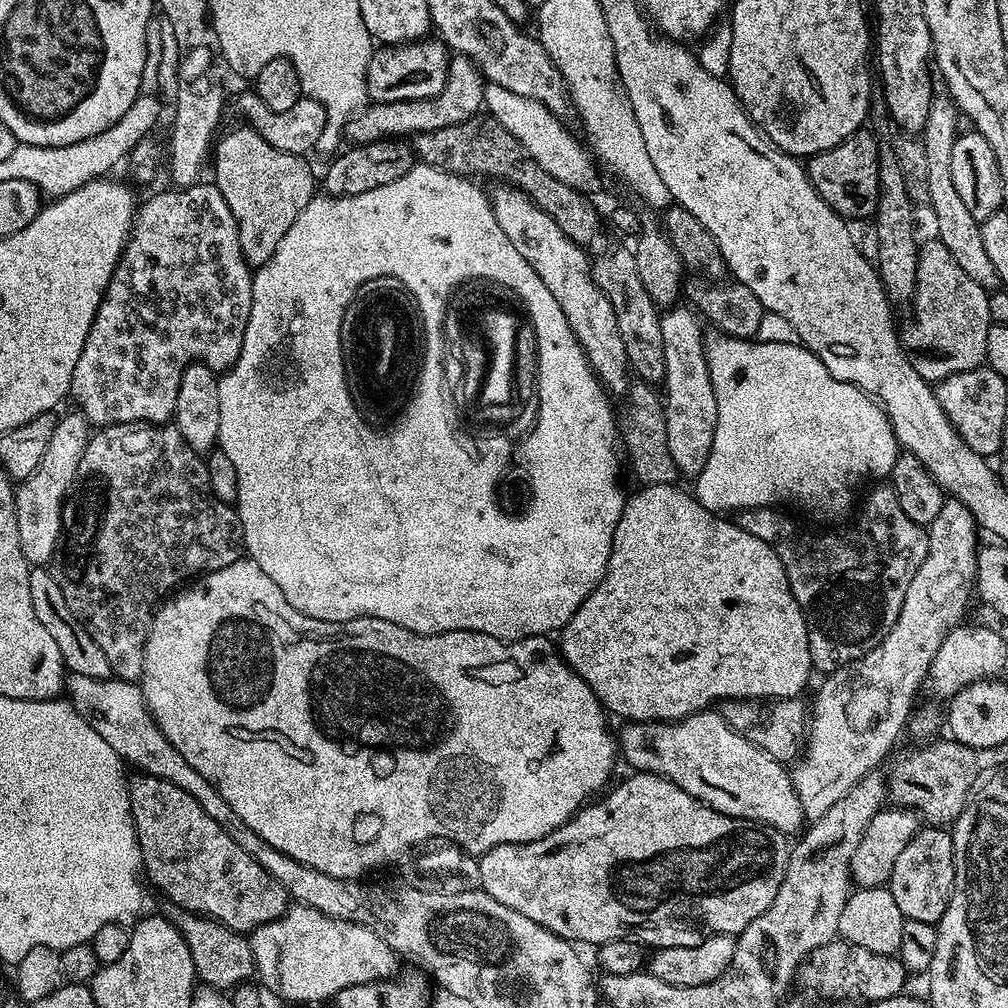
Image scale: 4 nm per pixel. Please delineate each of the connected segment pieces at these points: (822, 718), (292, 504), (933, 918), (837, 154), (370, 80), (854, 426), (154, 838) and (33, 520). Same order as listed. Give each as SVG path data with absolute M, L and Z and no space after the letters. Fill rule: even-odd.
M948 498L938 518L927 525L926 531L926 558L922 558L918 574L914 574L914 578L910 578L910 586L906 586L906 598L894 626L847 671L831 673L825 679L828 681L817 690L816 701L810 704L810 719L807 722L806 739L802 744L802 755L790 768L792 785L800 804L806 809L809 821L822 818L822 814L826 814L826 810L830 810L838 798L845 796L869 772L879 769L884 759L889 759L888 751L895 746L900 732L902 736L907 729L914 712L912 703L916 700L916 691L922 688L927 679L928 667L930 662L934 662L934 654L938 654L938 646L942 646L944 635L965 619L964 607L968 604L968 595L973 595L976 579L976 520L961 500Z
M417 163L417 164L416 164L416 165L415 165L415 166L414 166L414 167L412 167L412 169L411 169L411 170L409 170L409 172L407 172L407 173L406 173L406 174L402 174L402 178L394 178L394 182L386 182L386 186L378 186L378 187L377 187L377 188L375 188L375 189L374 189L374 190L366 190L366 194L358 194L358 195L357 195L357 196L334 196L334 197L331 197L331 196L329 196L329 195L327 195L327 194L320 194L320 195L317 195L317 196L316 196L316 197L315 197L315 198L313 198L313 199L312 199L312 200L311 200L311 201L310 201L310 203L309 203L309 204L308 204L308 205L307 205L307 206L306 206L306 210L302 210L302 211L301 211L301 212L300 212L300 213L299 213L299 214L298 214L298 218L297 218L297 219L296 219L296 221L295 221L295 222L294 222L294 226L290 226L290 230L286 230L286 238L282 238L282 242L278 242L278 250L274 250L274 254L273 254L273 255L272 255L272 257L271 257L271 258L269 258L269 259L268 259L268 262L267 262L267 264L265 264L265 265L263 265L263 266L260 266L260 267L257 267L257 268L256 268L256 269L255 269L255 272L254 272L254 275L253 275L253 278L252 278L252 305L251 305L251 306L250 306L250 318L249 318L249 319L248 319L248 321L247 321L247 322L246 322L246 334L245 334L245 335L244 335L244 337L243 337L243 338L242 338L242 350L241 350L241 351L240 351L240 353L239 353L239 354L238 354L238 358L237 358L237 359L236 359L236 362L235 362L235 364L233 364L233 365L232 365L232 367L231 367L231 368L229 368L229 369L228 369L228 371L227 371L227 372L225 372L225 373L223 373L223 375L221 375L221 376L220 376L220 377L219 377L219 382L220 382L220 385L219 385L219 386L218 386L218 448L219 448L219 451L221 451L221 452L224 452L224 453L225 453L225 454L226 454L226 458L230 458L230 462L234 462L234 470L235 470L235 472L236 472L236 473L237 473L237 474L238 474L238 494L237 494L237 495L236 495L236 503L235 503L235 505L234 505L234 507L235 507L235 509L236 509L236 513L238 513L238 514L239 514L239 515L240 515L240 525L241 525L241 526L242 526L242 530L243 530L243 531L244 531L244 547L245 547L245 549L246 549L246 552L247 552L247 555L248 555L248 556L249 556L249 557L250 557L250 559L252 559L252 561L253 561L253 562L254 562L254 563L255 563L255 564L257 564L257 565L258 565L258 566L262 566L262 570L266 570L266 574L267 574L267 575L268 575L268 576L269 576L269 577L270 577L270 579L272 579L272 581L274 581L274 586L278 586L278 590L282 590L282 594L286 594L286 602L290 602L290 606L294 606L294 610L298 610L298 611L299 611L299 612L301 612L301 613L302 613L302 614L306 614L306 615L307 615L307 616L309 616L309 617L310 617L310 618L318 618L318 619L319 619L319 620L329 620L329 621L330 621L330 622L338 622L338 623L339 623L339 624L343 624L343 623L344 623L344 621L346 621L346 620L353 620L353 619L354 619L354 618L358 618L358 617L359 617L359 616L369 616L369 617L370 617L370 618L382 618L382 619L383 619L383 620L385 620L385 621L386 621L386 622L394 622L394 626L402 626L402 627L403 627L403 628L405 628L405 629L406 629L406 630L410 630L410 631L411 631L411 632L417 632L417 633L418 633L418 634L422 634L422 635L423 635L423 636L429 636L429 635L430 635L430 634L442 634L442 633L443 633L443 632L457 632L457 631L458 631L458 630L466 630L466 631L467 631L467 632L481 632L481 633L482 633L482 634L490 634L490 635L491 635L491 636L493 636L493 637L494 637L494 638L498 638L498 639L499 639L499 640L523 640L523 639L524 639L524 637L525 637L525 636L542 636L542 635L545 635L545 634L552 634L552 633L555 633L555 632L556 632L556 631L557 631L557 630L559 630L559 629L562 629L562 628L564 628L564 627L565 627L565 626L566 626L566 622L570 622L570 618L571 618L571 617L572 617L572 615L573 615L573 614L574 614L574 610L578 610L578 606L582 606L582 602L586 602L586 598L587 598L587 597L588 597L588 595L589 595L589 594L590 594L590 593L592 593L592 592L593 592L593 590L594 590L594 589L595 589L595 588L597 588L597 587L598 587L598 586L599 586L599 584L600 584L600 583L601 583L601 582L602 582L602 578L603 578L603 577L604 577L604 575L605 575L605 574L606 574L606 566L607 566L607 565L608 565L608 559L609 559L609 558L610 558L610 550L611 550L611 549L612 549L612 539L613 539L613 538L614 538L614 530L615 530L615 529L616 529L616 527L617 527L617 526L618 526L618 522L619 522L619 521L620 521L620 515L621 515L621 514L622 514L622 510L623 510L623 509L624 509L624 502L625 502L625 499L626 499L626 492L623 492L623 490L622 490L622 489L620 489L620 463L621 463L621 464L622 464L622 460L621 460L621 457L620 457L620 456L619 456L619 455L617 455L617 456L542 456L542 420L544 420L544 414L546 414L546 410L550 410L550 414L552 414L552 418L554 418L554 422L556 422L556 426L558 426L558 428L564 428L564 430L594 430L594 426L564 426L564 416L580 416L580 424L594 424L594 417L595 417L595 415L594 415L594 414L595 414L595 412L596 412L596 408L595 408L595 406L594 406L594 405L592 405L592 384L593 384L593 388L594 388L594 377L593 377L593 374L592 374L592 368L591 368L591 367L590 367L590 366L589 366L589 364L588 364L588 359L586 359L586 357L584 357L584 351L583 351L583 350L582 350L582 346L581 346L581 345L580 345L580 344L579 344L579 343L578 343L578 342L577 342L577 341L576 341L576 336L575 336L575 334L573 334L573 333L572 333L572 331L571 331L571 330L570 330L570 326L569 326L569 325L568 325L568 323L567 323L567 322L566 322L566 314L562 314L562 310L561 310L561 309L560 309L560 307L559 307L559 306L558 306L558 302L557 302L557 301L556 301L556 300L554 300L554 299L553 299L553 298L552 298L552 296L551 296L551 294L550 294L550 293L549 293L549 292L546 292L546 291L544 291L544 283L543 283L543 282L542 282L542 278L538 278L538 277L537 277L537 276L536 276L536 271L535 271L535 270L534 270L534 269L533 269L533 268L530 268L530 267L528 267L528 264L527 264L527 263L526 263L526 262L525 262L525 261L524 261L524 260L521 260L521 258L520 258L520 255L518 255L518 253L517 253L517 252L514 252L514 251L513 251L513 250L512 250L512 247L510 247L510 245L508 245L508 244L507 244L507 241L508 241L508 240L507 240L507 238L506 238L506 234L502 234L502 226L498 226L498 222L497 222L497 221L496 221L496 219L495 219L495 218L494 218L494 214L493 214L493 213L492 213L492 206L491 206L491 203L490 203L490 200L489 200L489 197L488 197L488 196L487 196L487 195L485 195L485 193L484 193L484 196L483 196L483 194L482 194L482 193L480 193L480 192L479 192L479 190L478 190L478 189L476 189L476 188L475 188L475 186L474 186L474 185L472 185L472 184L471 184L471 182L472 182L472 183L473 183L473 181L472 181L472 180L471 180L471 179L468 179L468 178L465 178L465 177L464 177L464 176L463 176L463 175L460 175L460 174L453 174L453 173L451 173L451 172L442 172L442 171L440 171L440 169L439 169L439 168L432 168L432 167L430 167L430 165L428 165L428 164L421 164L421 163ZM510 360L540 360L540 362L534 362L534 368L532 368L532 372L534 372L534 374L532 374L532 378L534 378L534 384L541 384L541 386L542 386L542 387L543 387L543 388L544 388L544 391L545 391L545 393L546 393L546 394L544 394L544 395L543 395L543 396L541 396L541 397L540 397L540 398L524 398L524 394L502 394L502 386L504 386L504 376L506 376L506 364L504 364L504 362L510 362Z
M924 826L910 842L906 842L906 850L898 854L898 862L894 862L886 887L894 894L894 902L898 910L902 910L905 920L937 925L942 914L946 914L946 906L952 897L955 873L956 855L951 831L940 826Z
M867 127L860 128L854 134L850 134L850 138L846 138L842 142L838 142L838 146L834 146L825 152L819 152L817 156L809 156L806 160L806 171L808 180L814 186L814 190L836 213L849 222L860 220L863 216L871 217L878 206L878 198L880 197L880 183L878 182L878 166L880 165L880 149L881 141L876 141L876 136L872 132L868 132Z
M436 38L377 47L370 58L366 74L368 100L378 104L389 104L434 98L448 82L449 59L449 49Z
M710 334L704 336L704 354L705 360L709 366L710 382L713 384L714 398L717 399L717 428L714 430L714 440L713 448L710 450L708 461L706 466L700 471L700 475L695 477L694 484L694 495L697 500L700 501L702 506L706 506L706 510L715 512L717 514L732 514L728 512L733 512L733 514L739 513L741 510L759 510L761 508L771 508L773 506L784 506L780 504L797 504L800 508L805 508L812 516L817 516L820 520L832 520L835 516L844 516L852 508L852 499L856 496L856 487L859 484L864 484L867 480L876 480L872 482L880 482L883 478L891 477L892 467L896 461L898 455L898 445L896 442L896 435L894 430L890 426L888 421L888 415L880 409L880 405L872 399L871 396L868 396L860 388L854 387L850 382L842 382L838 378L834 378L834 374L830 374L830 370L826 370L826 366L821 362L821 360L816 357L816 355L810 351L810 349L801 346L799 343L791 342L792 344L779 344L776 340L762 340L763 338L753 338L753 339L740 339L738 337L726 336L723 334Z
M136 774L129 779L128 797L140 843L143 871L147 879L148 876L152 879L154 887L161 888L176 903L177 909L206 916L241 934L250 934L258 926L274 922L288 911L288 891L269 872L262 870L262 866L258 866L258 862L254 862L254 858L250 858L250 854L246 854L246 850L242 850L242 846L238 846L222 826L218 826L218 822L214 822L214 818L210 818L210 814L206 814L190 794L186 794L186 790L157 776Z
M71 410L61 415L54 426L54 435L50 437L50 446L42 462L38 462L38 470L30 474L30 478L19 481L16 488L16 517L18 518L18 542L22 542L22 554L28 559L29 565L44 566L56 555L56 546L60 543L62 514L64 502L68 499L68 491L72 489L74 478L78 474L78 462L82 462L82 454L88 445L90 425L79 410Z

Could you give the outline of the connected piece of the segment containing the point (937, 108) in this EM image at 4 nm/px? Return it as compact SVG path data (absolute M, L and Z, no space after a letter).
M937 99L933 103L922 133L926 162L930 162L926 169L926 179L930 182L926 200L927 203L932 203L932 216L936 219L936 232L940 235L937 236L939 243L944 244L946 250L950 250L950 258L954 258L954 262L958 262L958 266L962 266L962 270L970 274L974 282L978 282L978 286L985 290L996 290L1001 287L1001 282L998 270L994 270L990 257L986 255L980 233L980 221L974 218L974 214L970 214L966 202L962 202L958 189L954 187L954 177L950 174L950 158L954 154L954 142L958 135L958 129L954 126L954 113L958 109L955 103L944 100Z

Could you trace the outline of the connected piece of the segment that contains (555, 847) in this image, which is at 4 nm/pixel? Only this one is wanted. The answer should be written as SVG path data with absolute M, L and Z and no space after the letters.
M633 771L605 800L597 799L580 809L572 819L558 826L550 834L525 844L499 844L483 856L479 857L479 887L490 898L502 902L502 906L510 906L510 910L518 910L518 914L526 914L538 926L550 930L555 936L561 936L569 942L581 940L584 944L599 946L606 942L629 940L649 949L673 948L674 946L698 946L711 936L736 936L758 914L762 914L774 902L774 894L778 894L778 886L782 886L784 871L788 865L790 844L785 833L777 828L761 826L750 820L742 820L738 816L727 816L716 812L713 808L696 800L686 790L682 790L672 780L654 772Z

